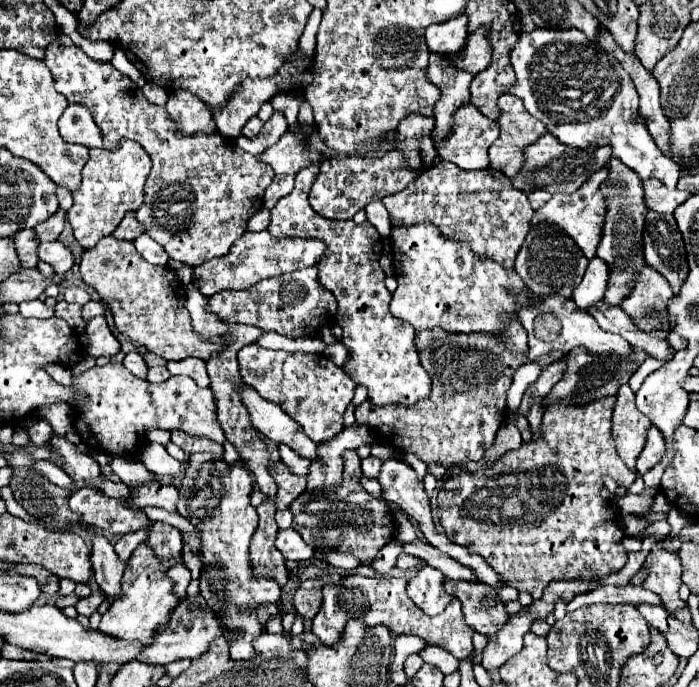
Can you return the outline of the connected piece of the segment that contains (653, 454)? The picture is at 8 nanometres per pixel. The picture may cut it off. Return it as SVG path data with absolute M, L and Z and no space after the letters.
M650 427L646 431L646 445L642 449L642 453L638 455L638 461L636 461L636 471L640 475L644 475L648 469L652 469L664 455L664 437L662 433L658 433L658 429Z

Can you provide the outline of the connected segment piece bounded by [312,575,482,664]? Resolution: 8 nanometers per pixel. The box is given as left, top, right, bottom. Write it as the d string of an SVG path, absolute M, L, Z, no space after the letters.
M352 575L352 577L342 577L338 583L326 583L322 589L324 601L318 611L318 615L312 619L312 633L326 645L334 645L342 639L342 629L346 627L348 619L360 619L366 627L374 625L386 625L392 635L416 635L424 639L430 645L440 645L446 651L450 651L456 659L472 657L473 664L480 664L481 655L474 654L474 645L472 645L472 635L474 629L466 625L462 607L458 599L452 599L450 605L436 617L426 615L414 601L410 601L406 593L408 579L370 579L362 575Z

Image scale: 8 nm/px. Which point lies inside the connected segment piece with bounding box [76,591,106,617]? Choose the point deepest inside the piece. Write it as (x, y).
(87, 606)

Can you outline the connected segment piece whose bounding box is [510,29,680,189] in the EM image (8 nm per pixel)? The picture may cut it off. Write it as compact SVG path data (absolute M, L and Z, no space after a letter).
M534 29L532 33L522 33L514 51L510 53L514 73L518 77L516 85L510 89L512 95L520 97L524 101L526 111L540 119L546 129L564 145L570 147L588 147L588 145L612 145L612 155L618 157L622 163L626 163L630 169L634 169L640 179L658 179L666 187L674 189L680 179L680 167L676 161L666 157L650 137L646 125L634 123L634 113L638 111L638 93L634 89L634 83L630 77L622 71L618 61L604 51L598 43L590 41L582 31L568 29L568 31L556 31L556 29Z

